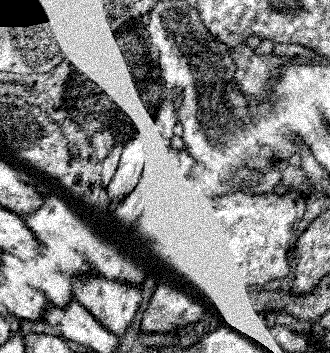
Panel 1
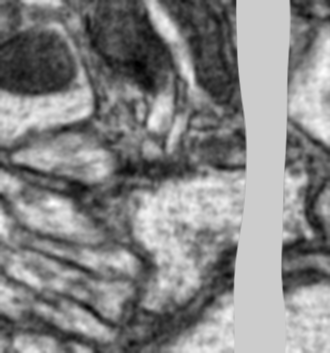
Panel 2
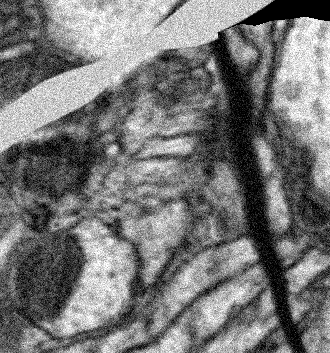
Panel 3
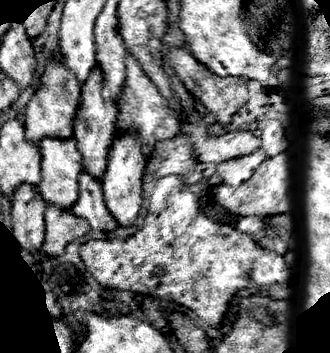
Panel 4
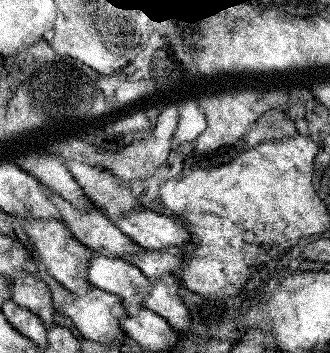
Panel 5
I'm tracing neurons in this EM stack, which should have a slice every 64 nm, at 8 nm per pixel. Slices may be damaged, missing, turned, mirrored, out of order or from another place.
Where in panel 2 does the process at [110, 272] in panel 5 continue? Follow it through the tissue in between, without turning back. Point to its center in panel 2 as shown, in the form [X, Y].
[45, 275]

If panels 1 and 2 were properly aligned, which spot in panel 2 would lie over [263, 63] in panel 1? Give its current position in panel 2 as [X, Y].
[310, 24]

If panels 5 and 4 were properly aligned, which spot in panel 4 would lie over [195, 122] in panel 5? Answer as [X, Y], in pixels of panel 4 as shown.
[237, 173]

